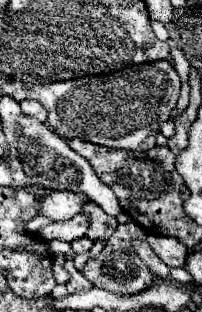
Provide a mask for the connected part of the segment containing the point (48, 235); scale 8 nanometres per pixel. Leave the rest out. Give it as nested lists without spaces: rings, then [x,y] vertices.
[[[76,214],[74,218],[70,218],[70,220],[66,220],[66,222],[52,222],[50,226],[44,226],[44,228],[38,232],[38,236],[40,236],[42,240],[58,238],[58,240],[72,242],[72,240],[84,238],[84,236],[86,236],[86,230],[88,230],[88,216]]]

